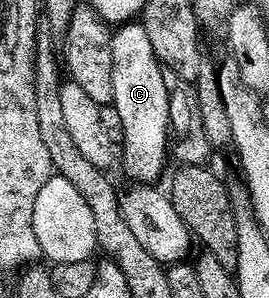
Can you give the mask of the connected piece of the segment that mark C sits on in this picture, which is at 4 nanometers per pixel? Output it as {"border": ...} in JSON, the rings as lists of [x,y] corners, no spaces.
{"border":[[[132,19],[120,24],[111,35],[111,50],[113,51],[113,99],[111,104],[117,107],[117,115],[121,115],[121,161],[123,169],[135,183],[155,183],[163,173],[163,164],[169,161],[169,130],[170,93],[162,79],[163,66],[155,58],[153,47],[149,43],[149,35],[145,35],[145,27],[138,20]]]}

